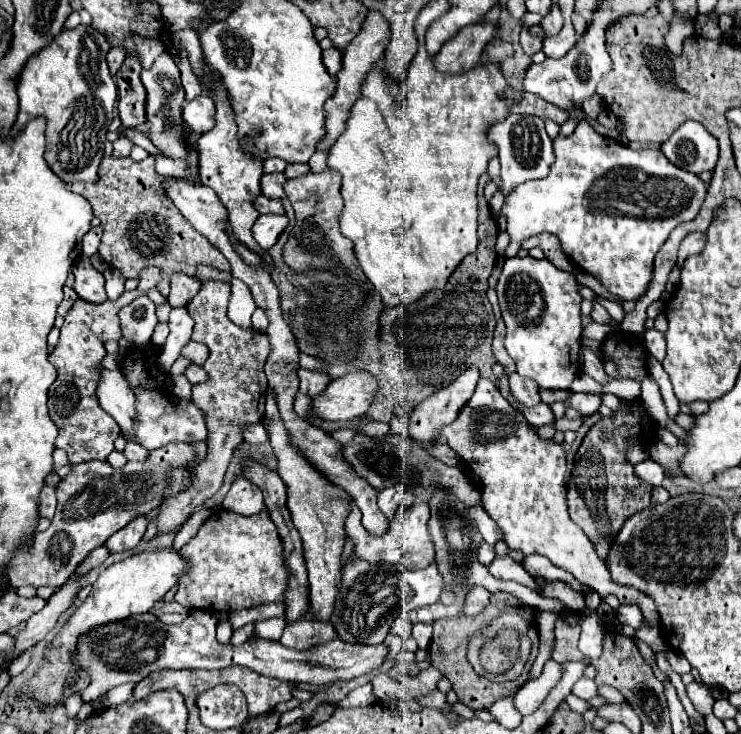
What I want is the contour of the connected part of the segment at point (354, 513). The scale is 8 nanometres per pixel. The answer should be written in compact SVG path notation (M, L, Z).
M351 501L349 502L349 514L347 514L347 520L345 520L345 530L347 530L349 536L353 536L353 540L355 540L355 554L361 560L400 564L405 569L414 569L417 566L413 564L420 566L423 566L423 564L429 565L433 562L433 556L435 556L433 542L431 542L429 532L427 532L427 520L429 520L429 506L425 502L423 504L413 504L413 506L403 506L401 504L397 508L395 518L389 522L389 530L385 532L385 536L375 538L375 536L369 536L365 532L365 528L361 526L361 512L355 502Z

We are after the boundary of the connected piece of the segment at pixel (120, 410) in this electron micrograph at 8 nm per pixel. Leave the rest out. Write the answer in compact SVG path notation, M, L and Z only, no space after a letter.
M101 370L97 398L101 408L115 418L121 430L131 430L135 424L135 396L125 376L119 370Z

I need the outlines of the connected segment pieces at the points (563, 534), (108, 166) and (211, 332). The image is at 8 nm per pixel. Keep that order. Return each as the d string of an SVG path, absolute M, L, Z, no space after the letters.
M479 380L475 394L465 404L459 418L445 426L441 436L445 436L449 448L461 456L465 468L481 478L483 508L505 532L505 544L509 548L521 550L523 554L547 556L555 566L571 572L581 584L591 586L601 596L615 594L621 604L635 604L647 624L657 628L659 614L653 600L635 588L613 584L607 566L599 560L589 538L571 522L565 498L567 456L563 446L553 438L539 438L525 416L513 408L489 380Z
M105 156L99 164L99 180L95 184L85 184L85 182L75 182L71 184L71 190L77 192L79 196L85 196L93 208L93 216L101 220L103 228L103 238L99 244L99 256L113 268L117 268L125 278L139 278L139 272L147 266L157 266L163 270L163 278L157 284L157 290L167 296L170 292L170 281L173 272L183 272L193 276L199 264L211 264L219 270L231 270L229 262L225 256L209 244L207 238L203 238L199 232L195 232L189 222L177 212L173 202L169 200L165 192L163 178L155 172L155 158L147 156L141 162L133 162L131 158L113 158Z
M205 280L199 294L187 304L191 318L195 320L191 340L201 342L209 348L209 358L203 364L209 380L193 386L193 400L207 416L207 456L193 468L193 484L181 490L177 496L169 498L157 518L157 534L177 532L187 518L199 508L205 500L213 498L223 484L227 464L233 456L235 446L243 440L241 428L247 422L261 422L265 416L265 394L267 378L263 364L269 354L269 338L263 332L243 330L227 318L227 304L231 296L231 284L221 280Z

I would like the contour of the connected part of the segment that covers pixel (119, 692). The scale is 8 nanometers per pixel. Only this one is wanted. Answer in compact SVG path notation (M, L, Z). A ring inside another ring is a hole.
M123 684L123 686L117 686L117 688L113 688L113 690L109 690L103 698L99 698L99 700L93 700L93 704L91 706L95 706L95 708L99 708L99 706L117 706L117 704L123 704L123 702L127 702L127 700L131 700L133 696L133 684Z

